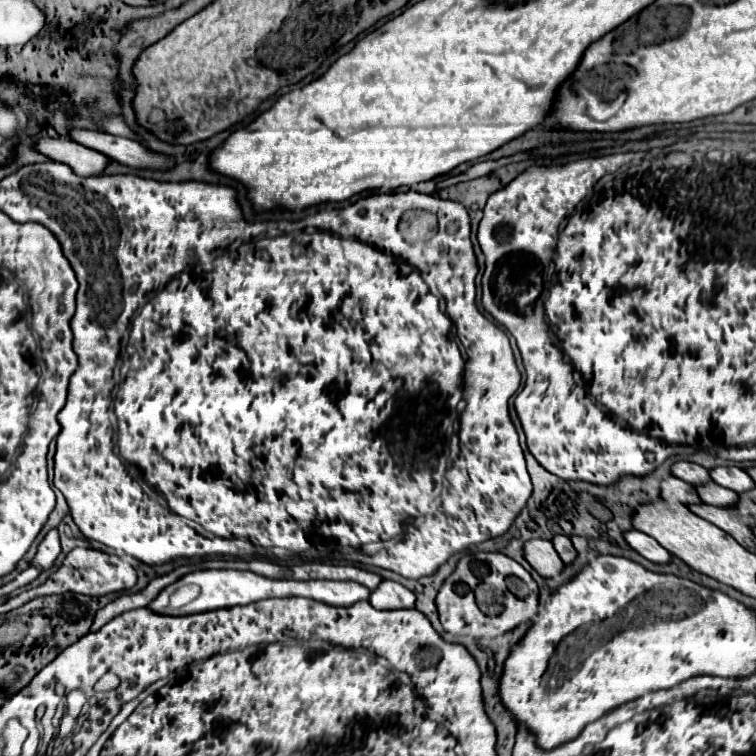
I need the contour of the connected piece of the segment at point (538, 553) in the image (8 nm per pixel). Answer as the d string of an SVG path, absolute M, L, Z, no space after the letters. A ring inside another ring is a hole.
M528 540L524 542L524 558L544 578L554 578L562 572L564 564L556 554L550 540Z

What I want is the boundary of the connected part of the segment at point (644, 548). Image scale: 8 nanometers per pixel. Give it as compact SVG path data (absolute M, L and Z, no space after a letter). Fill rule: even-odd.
M628 530L628 532L624 532L624 540L628 542L628 546L630 546L632 550L636 550L640 556L648 558L650 562L666 564L666 562L670 562L670 558L672 558L666 548L662 548L654 538L646 536L644 532Z

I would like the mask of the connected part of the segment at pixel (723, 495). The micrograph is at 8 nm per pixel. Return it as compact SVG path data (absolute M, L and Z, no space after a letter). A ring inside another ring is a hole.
M708 482L706 486L696 486L696 492L698 492L702 502L714 504L714 506L732 506L738 498L736 492L732 492L728 488L722 488L714 482Z

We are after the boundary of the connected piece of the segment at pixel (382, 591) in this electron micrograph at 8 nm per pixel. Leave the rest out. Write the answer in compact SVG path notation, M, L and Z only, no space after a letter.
M382 580L380 586L370 594L370 604L378 610L396 610L396 608L414 608L414 594L398 582Z

